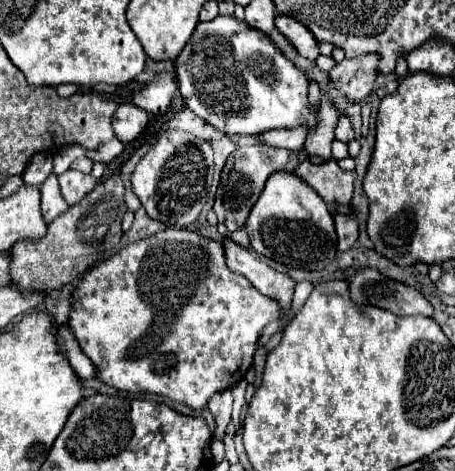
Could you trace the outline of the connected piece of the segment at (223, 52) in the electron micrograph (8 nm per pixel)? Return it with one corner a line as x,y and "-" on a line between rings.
234,17
198,23
176,59
178,89
184,103
216,129
232,135
254,135
278,127
298,127
304,119
312,129
316,113
308,109
308,79
288,61
268,35

